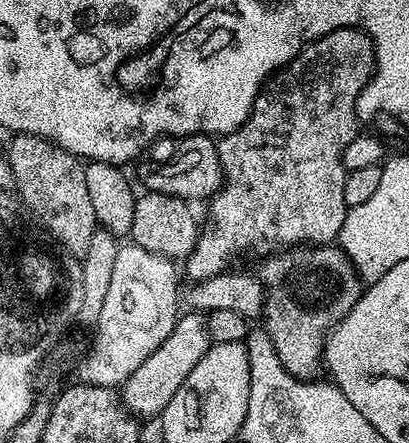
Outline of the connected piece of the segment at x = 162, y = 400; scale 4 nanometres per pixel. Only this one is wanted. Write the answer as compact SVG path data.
M197 312L188 313L178 317L175 328L171 328L171 336L167 336L167 340L163 340L163 344L159 344L159 348L155 348L155 352L151 352L151 356L147 356L147 360L143 360L120 387L119 397L125 409L138 419L160 416L167 404L171 404L171 396L179 392L179 384L191 376L191 368L195 368L209 350L211 343L205 318Z

